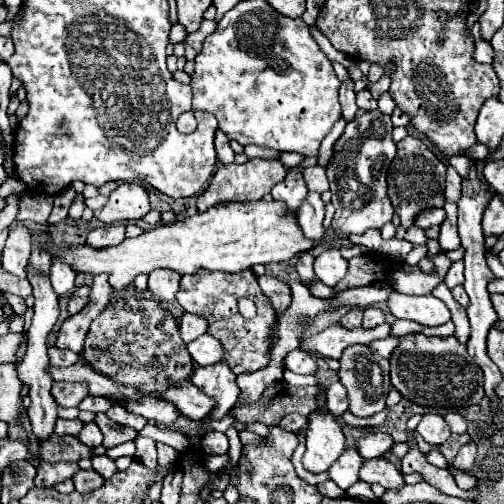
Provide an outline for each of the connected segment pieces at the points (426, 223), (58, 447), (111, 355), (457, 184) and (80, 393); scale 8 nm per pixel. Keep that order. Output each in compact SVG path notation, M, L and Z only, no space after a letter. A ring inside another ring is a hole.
M432 209L432 211L424 211L424 215L420 215L416 225L422 227L422 229L428 229L428 227L434 227L434 225L442 225L444 219L446 219L444 209Z
M52 433L48 439L38 441L38 449L40 449L42 461L48 461L48 463L58 463L58 461L78 463L80 459L94 457L92 455L94 449L86 447L78 437L72 437L72 435L60 437L60 435Z
M128 291L126 295L116 295L116 301L112 301L92 323L88 331L88 339L84 345L84 359L92 363L92 369L98 373L104 373L106 377L112 377L116 383L132 385L142 395L156 397L156 391L160 385L164 385L170 377L172 379L188 379L192 375L192 357L188 355L186 343L180 339L180 331L176 321L172 319L168 307L162 303L154 303L152 297L140 297L134 291Z
M448 167L448 175L446 175L446 199L452 201L452 203L458 203L460 191L462 191L462 177L456 173L454 167Z
M58 381L52 385L52 397L62 407L78 407L80 401L88 395L86 383L64 383Z

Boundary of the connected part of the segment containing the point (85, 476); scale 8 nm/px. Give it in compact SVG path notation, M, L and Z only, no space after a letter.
M80 469L80 471L72 477L72 481L74 481L78 493L90 493L90 491L94 491L94 489L98 489L98 487L104 485L104 479L102 479L100 475L96 475L94 469L88 469L88 471L82 471L82 469Z

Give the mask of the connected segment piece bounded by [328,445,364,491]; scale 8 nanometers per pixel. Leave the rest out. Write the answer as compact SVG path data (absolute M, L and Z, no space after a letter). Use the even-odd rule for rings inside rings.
M356 445L354 447L348 447L340 459L328 469L330 473L330 479L340 487L340 489L348 489L352 487L356 481L358 481L358 471L364 463L364 457L360 455L360 451L356 451Z

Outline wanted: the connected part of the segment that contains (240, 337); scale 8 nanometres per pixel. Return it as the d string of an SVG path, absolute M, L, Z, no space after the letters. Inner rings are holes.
M198 271L192 275L182 275L180 291L176 295L176 301L182 305L184 311L196 313L208 321L208 335L218 339L224 347L224 361L228 367L238 373L248 373L262 369L270 363L268 355L268 333L276 325L276 313L266 299L266 295L260 291L256 283L256 275L248 271L240 273L224 273L224 271ZM248 297L256 303L258 315L252 321L244 321L238 313L238 299Z

